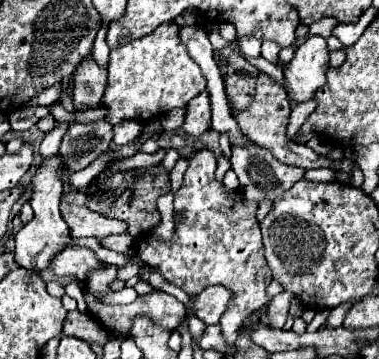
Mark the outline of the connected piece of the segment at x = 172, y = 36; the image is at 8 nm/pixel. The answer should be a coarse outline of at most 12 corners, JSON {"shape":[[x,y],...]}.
{"shape":[[163,23],[109,55],[107,121],[185,107],[205,77]]}

